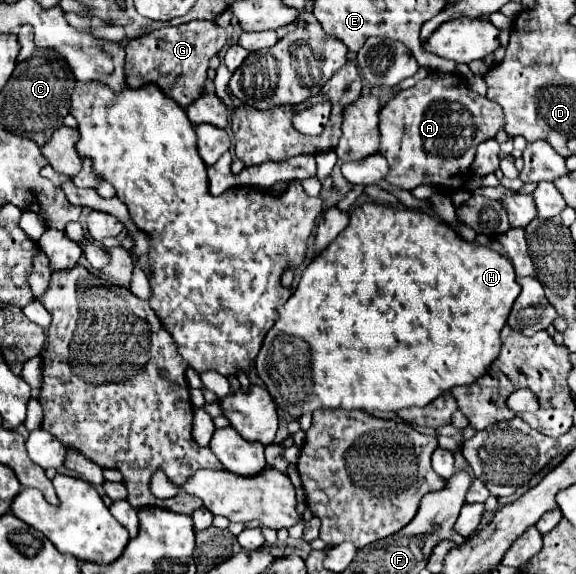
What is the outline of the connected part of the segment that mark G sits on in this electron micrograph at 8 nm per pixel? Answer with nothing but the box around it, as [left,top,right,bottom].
[125,21,226,107]

